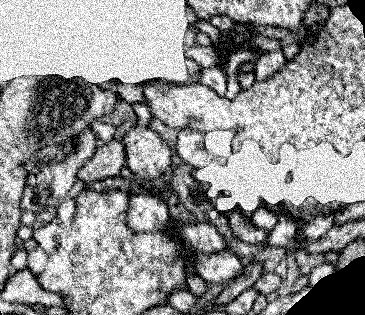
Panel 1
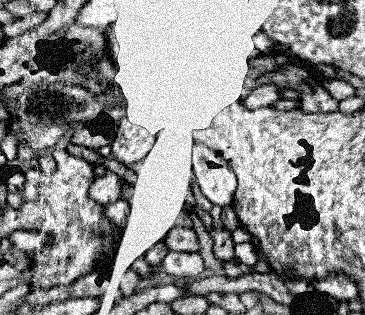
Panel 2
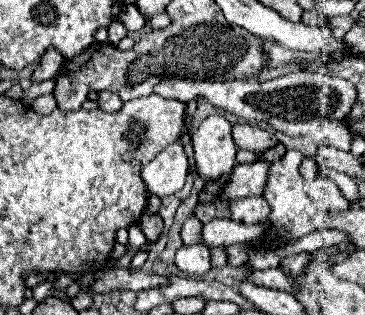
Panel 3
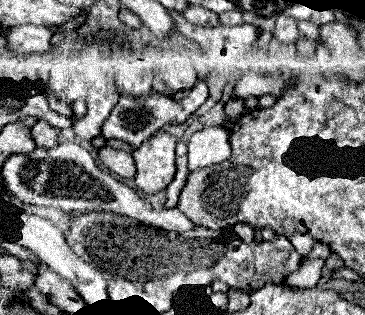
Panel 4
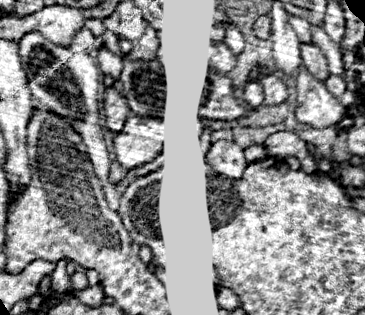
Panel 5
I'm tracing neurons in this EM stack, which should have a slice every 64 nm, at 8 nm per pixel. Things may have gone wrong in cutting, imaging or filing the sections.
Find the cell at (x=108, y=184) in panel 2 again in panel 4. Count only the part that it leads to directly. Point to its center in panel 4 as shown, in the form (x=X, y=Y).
(x=136, y=82)

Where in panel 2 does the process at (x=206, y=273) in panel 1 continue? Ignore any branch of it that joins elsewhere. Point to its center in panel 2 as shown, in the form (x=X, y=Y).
(x=188, y=265)

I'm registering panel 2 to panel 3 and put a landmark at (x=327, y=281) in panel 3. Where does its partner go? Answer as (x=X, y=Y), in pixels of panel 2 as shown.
(x=31, y=285)

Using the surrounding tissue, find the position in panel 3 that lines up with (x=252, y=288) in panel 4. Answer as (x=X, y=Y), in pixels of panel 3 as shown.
(x=91, y=47)

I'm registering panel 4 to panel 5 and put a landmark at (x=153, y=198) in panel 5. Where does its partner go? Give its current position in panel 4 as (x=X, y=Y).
(x=207, y=190)

